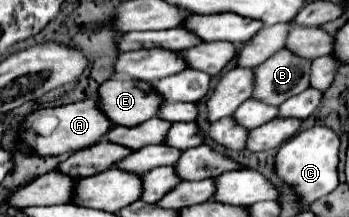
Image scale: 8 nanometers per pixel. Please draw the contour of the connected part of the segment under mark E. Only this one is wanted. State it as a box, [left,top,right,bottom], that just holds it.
[99,79,163,127]

